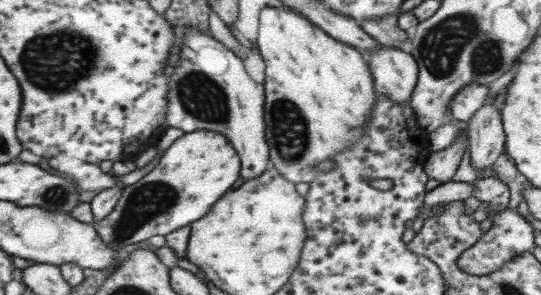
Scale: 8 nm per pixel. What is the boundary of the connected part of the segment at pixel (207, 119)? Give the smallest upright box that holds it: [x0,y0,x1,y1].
[168,26,271,180]

